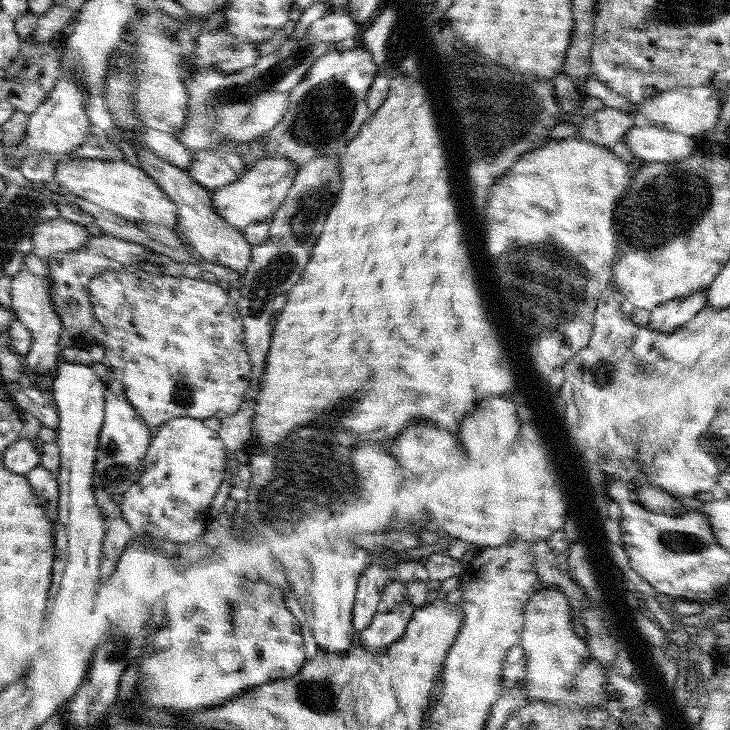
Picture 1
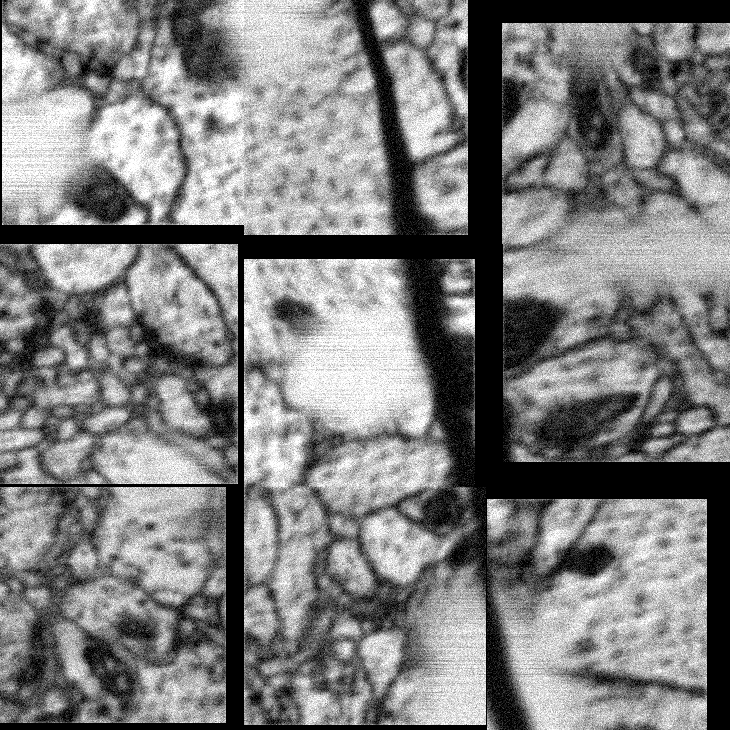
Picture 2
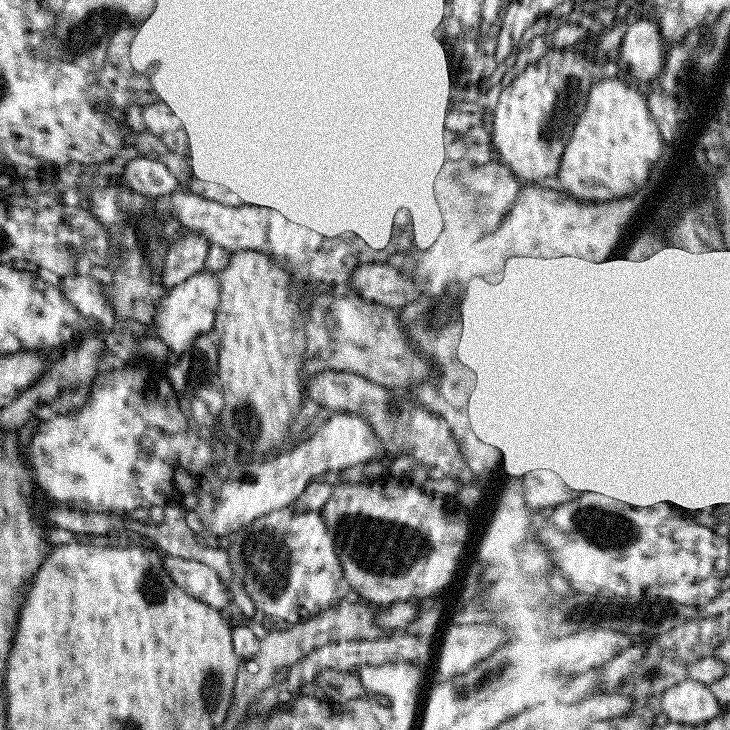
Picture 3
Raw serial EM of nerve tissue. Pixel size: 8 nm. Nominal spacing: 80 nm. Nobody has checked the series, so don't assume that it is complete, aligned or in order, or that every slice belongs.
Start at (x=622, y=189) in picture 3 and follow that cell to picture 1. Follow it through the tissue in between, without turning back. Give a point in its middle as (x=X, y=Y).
(x=538, y=293)

